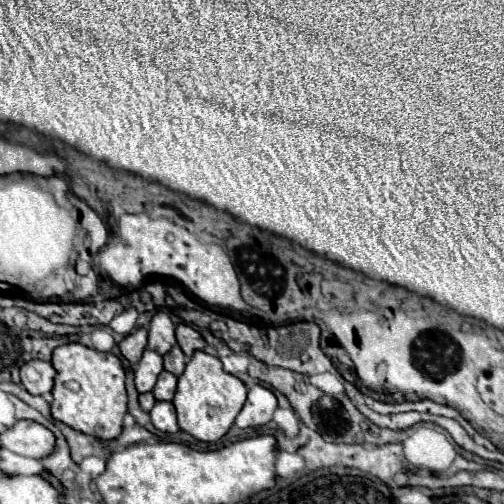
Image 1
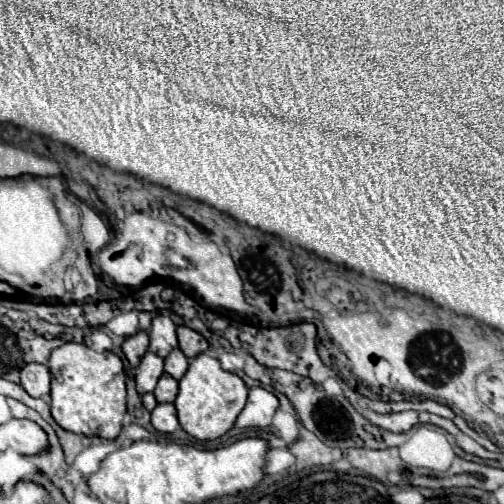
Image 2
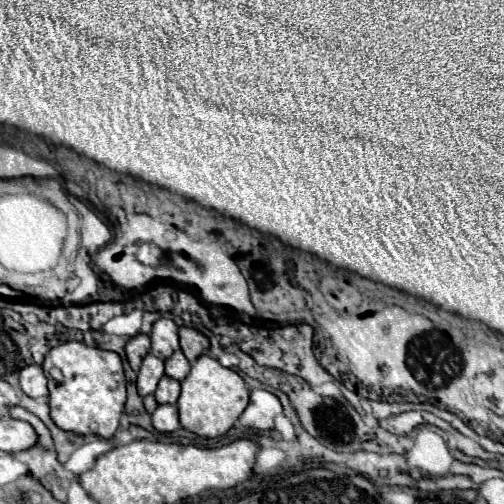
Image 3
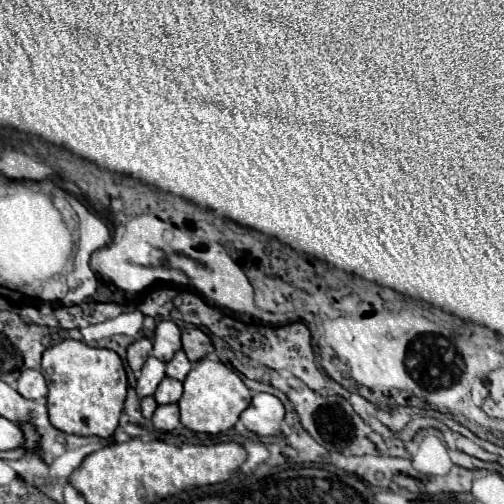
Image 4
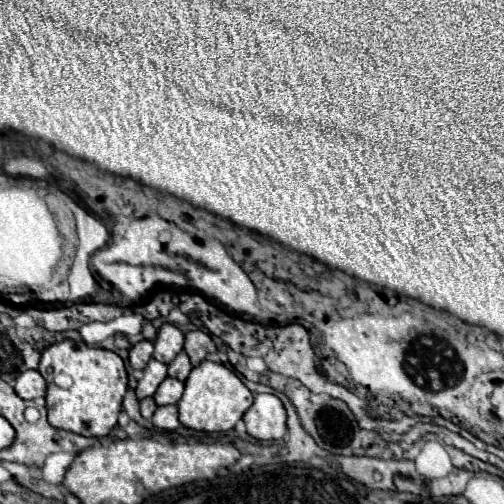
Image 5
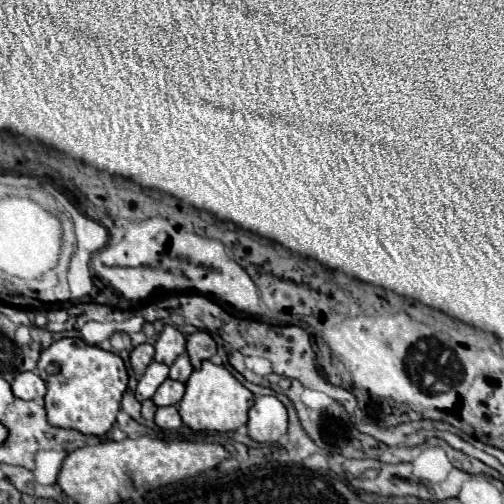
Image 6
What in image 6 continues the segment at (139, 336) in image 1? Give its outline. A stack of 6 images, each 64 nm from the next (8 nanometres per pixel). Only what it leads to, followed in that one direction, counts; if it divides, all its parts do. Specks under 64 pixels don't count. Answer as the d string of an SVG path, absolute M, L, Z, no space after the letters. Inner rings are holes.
M140 344L136 346L132 352L130 352L130 364L132 364L132 370L136 374L144 374L148 364L152 362L152 356L154 356L154 346L152 344Z

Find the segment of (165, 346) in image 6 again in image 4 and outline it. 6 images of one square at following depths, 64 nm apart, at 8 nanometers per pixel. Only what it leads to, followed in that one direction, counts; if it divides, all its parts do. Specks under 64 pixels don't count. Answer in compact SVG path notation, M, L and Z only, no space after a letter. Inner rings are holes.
M162 320L156 326L152 344L154 344L152 356L156 356L162 362L168 362L182 348L182 332L180 332L180 328L174 322Z

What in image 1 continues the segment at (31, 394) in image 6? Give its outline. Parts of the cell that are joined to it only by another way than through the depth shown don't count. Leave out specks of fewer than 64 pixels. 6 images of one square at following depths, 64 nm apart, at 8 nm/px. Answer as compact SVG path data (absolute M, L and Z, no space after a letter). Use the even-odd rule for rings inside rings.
M30 360L20 368L20 378L24 388L30 394L46 394L52 390L54 386L54 374L56 370L52 368L50 362L42 362L42 360Z

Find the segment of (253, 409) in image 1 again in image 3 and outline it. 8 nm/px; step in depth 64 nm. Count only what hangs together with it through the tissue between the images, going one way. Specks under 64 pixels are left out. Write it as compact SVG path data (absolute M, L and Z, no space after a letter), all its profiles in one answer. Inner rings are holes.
M254 390L250 394L250 404L240 416L240 424L256 430L274 430L274 418L282 414L280 400L266 390Z

